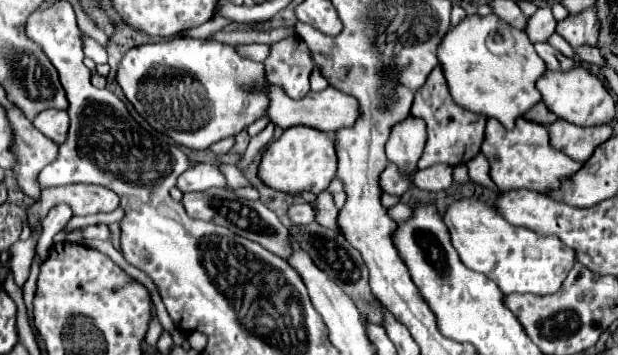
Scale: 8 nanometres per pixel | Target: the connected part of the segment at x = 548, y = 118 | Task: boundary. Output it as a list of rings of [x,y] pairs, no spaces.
[[[540,101],[536,103],[534,107],[530,107],[530,111],[526,111],[526,119],[530,121],[536,121],[536,123],[544,123],[544,125],[550,125],[556,121],[556,115],[548,111],[548,107]]]

